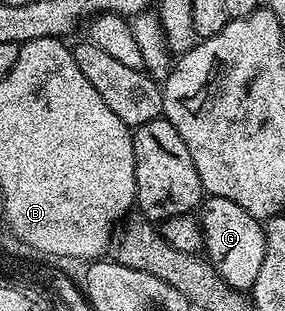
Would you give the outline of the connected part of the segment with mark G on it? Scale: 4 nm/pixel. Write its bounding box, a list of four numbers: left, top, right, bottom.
[198,196,266,290]

